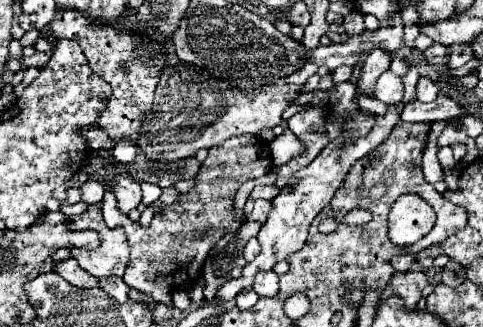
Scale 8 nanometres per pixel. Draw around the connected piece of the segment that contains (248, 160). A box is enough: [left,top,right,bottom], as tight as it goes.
[103,139,275,305]

